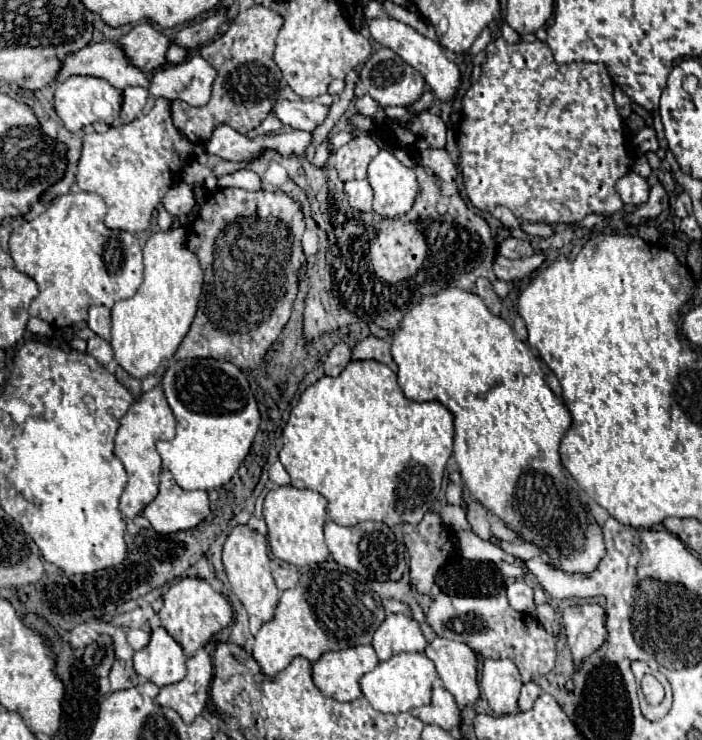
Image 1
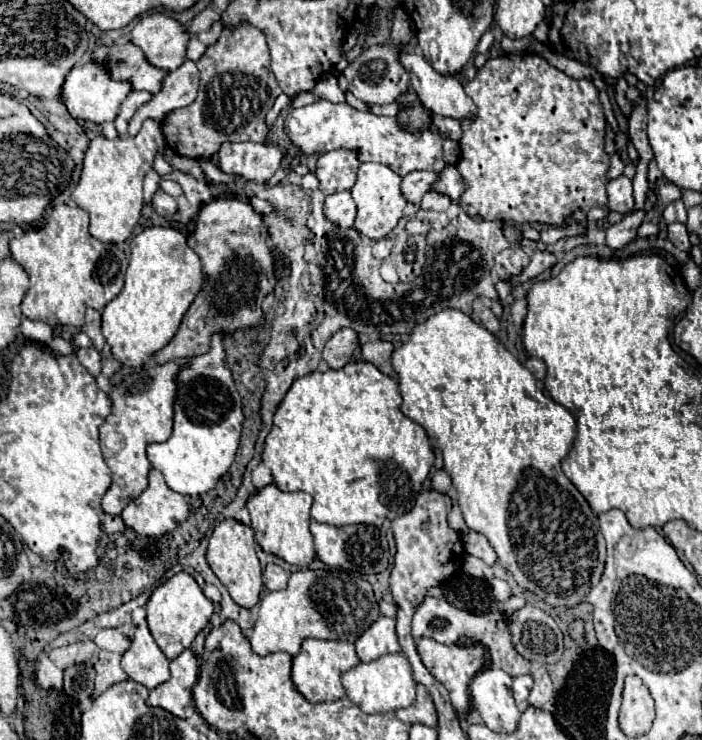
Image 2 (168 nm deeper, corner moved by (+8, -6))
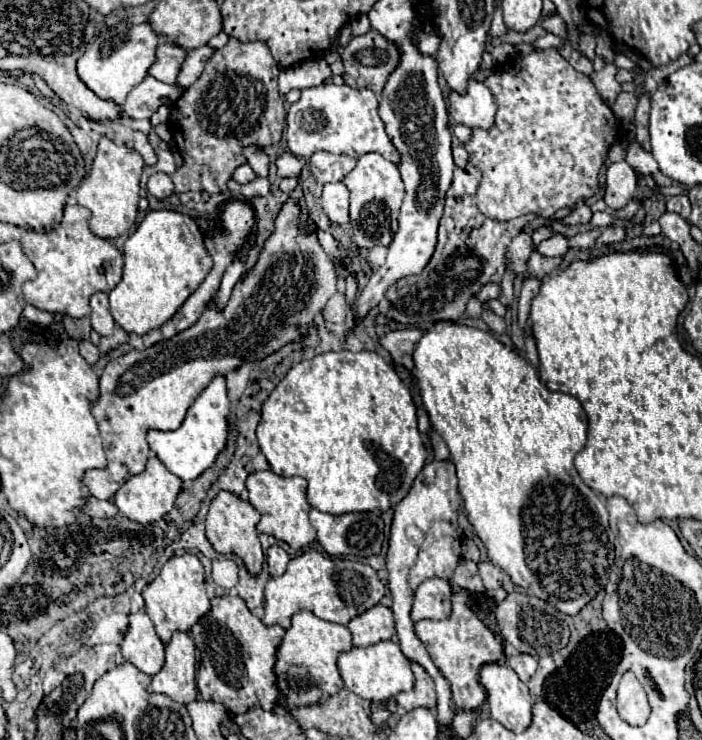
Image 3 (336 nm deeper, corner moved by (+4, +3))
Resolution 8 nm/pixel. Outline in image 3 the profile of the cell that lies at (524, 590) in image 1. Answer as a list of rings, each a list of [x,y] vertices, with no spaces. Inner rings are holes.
[[[481,562],[479,564],[479,574],[481,574],[481,580],[483,580],[487,590],[495,590],[495,588],[503,586],[505,572],[499,566],[495,566],[493,562]]]

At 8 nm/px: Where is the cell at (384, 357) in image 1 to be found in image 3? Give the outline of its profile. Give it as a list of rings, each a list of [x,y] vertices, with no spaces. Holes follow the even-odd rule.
[[[417,328],[395,330],[395,332],[387,332],[385,336],[381,336],[379,344],[389,352],[395,366],[403,366],[407,370],[413,370],[411,352],[421,336],[423,336],[423,332]]]

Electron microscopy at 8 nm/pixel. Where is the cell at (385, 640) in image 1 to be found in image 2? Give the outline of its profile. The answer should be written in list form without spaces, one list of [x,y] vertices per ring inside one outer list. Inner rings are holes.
[[[379,617],[357,641],[355,649],[361,661],[373,661],[385,653],[399,653],[401,647],[395,635],[395,619]]]

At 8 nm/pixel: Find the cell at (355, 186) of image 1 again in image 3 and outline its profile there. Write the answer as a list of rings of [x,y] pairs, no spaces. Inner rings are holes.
[[[343,182],[325,184],[321,204],[333,224],[349,222],[349,190]]]

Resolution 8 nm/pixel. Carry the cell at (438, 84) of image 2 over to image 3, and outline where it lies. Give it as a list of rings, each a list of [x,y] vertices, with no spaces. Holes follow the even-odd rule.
[[[469,80],[465,94],[449,90],[449,116],[469,128],[491,128],[497,106],[491,92],[477,80]]]

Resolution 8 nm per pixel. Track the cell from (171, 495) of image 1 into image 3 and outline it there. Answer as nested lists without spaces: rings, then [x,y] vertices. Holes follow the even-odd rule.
[[[151,456],[149,462],[147,462],[145,472],[137,474],[137,476],[131,476],[115,492],[115,506],[119,508],[119,512],[123,516],[127,516],[133,522],[141,522],[141,524],[157,522],[175,506],[175,500],[177,500],[177,496],[181,492],[181,484],[183,482],[175,474],[171,474],[157,456]]]

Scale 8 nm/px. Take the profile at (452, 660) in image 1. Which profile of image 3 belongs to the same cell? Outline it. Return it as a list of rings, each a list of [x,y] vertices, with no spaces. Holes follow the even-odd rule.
[[[459,590],[457,594],[453,594],[453,614],[447,620],[419,620],[415,622],[415,632],[425,644],[435,666],[449,680],[455,706],[461,710],[479,708],[485,700],[485,688],[479,682],[479,670],[483,664],[497,662],[503,656],[503,646],[467,606],[467,590]]]

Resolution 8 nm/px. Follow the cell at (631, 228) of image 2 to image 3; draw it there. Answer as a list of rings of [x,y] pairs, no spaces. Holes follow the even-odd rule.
[[[607,226],[603,228],[601,236],[599,236],[599,242],[601,244],[611,244],[611,242],[623,242],[627,238],[627,232],[623,226]]]

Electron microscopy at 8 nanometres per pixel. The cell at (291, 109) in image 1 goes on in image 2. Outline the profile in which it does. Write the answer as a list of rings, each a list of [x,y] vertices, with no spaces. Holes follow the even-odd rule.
[[[317,99],[311,105],[293,109],[285,117],[285,133],[303,155],[321,155],[333,149],[349,149],[357,153],[359,161],[383,163],[401,177],[415,169],[441,171],[445,167],[441,159],[443,139],[437,131],[427,129],[419,135],[411,135],[401,125],[397,125],[393,117],[377,117],[369,111],[357,111],[347,103],[331,103],[327,99]]]

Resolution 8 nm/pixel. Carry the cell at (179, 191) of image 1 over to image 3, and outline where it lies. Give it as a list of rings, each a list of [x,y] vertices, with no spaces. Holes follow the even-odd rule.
[[[157,172],[157,174],[153,174],[153,176],[149,178],[147,190],[149,190],[149,194],[153,194],[155,198],[165,200],[165,198],[169,198],[169,196],[173,194],[173,182],[171,182],[171,178],[169,178],[167,174]]]

